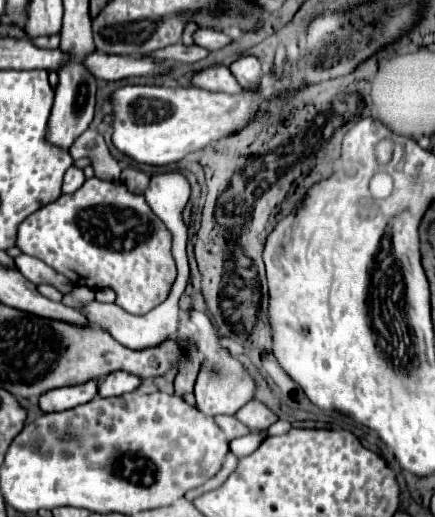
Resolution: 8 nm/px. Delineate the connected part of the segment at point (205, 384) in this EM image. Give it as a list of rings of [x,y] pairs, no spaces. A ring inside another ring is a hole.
[[[197,310],[191,312],[191,320],[199,328],[197,348],[199,348],[199,352],[205,354],[203,368],[201,368],[201,372],[197,376],[197,382],[195,382],[197,408],[203,414],[209,414],[209,418],[217,416],[217,414],[235,414],[241,406],[245,406],[249,400],[253,400],[255,384],[253,384],[251,376],[245,372],[245,368],[223,350],[223,346],[219,342],[219,334],[217,334],[213,322],[203,312],[197,312]]]

